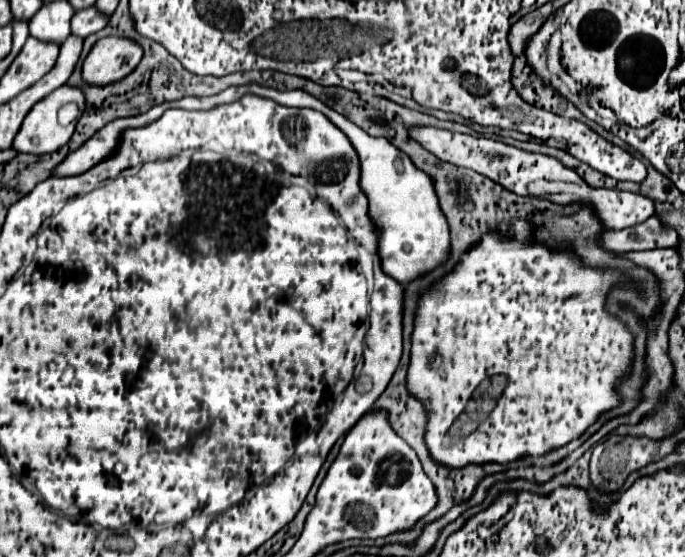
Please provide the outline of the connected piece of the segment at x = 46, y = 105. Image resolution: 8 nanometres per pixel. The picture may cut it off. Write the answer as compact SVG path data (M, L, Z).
M63 85L61 89L57 89L57 93L51 93L49 97L45 97L45 101L39 101L29 113L27 117L23 119L23 125L19 129L19 133L15 135L15 141L13 141L13 149L17 153L31 153L31 155L45 155L45 153L53 153L57 151L59 147L63 147L71 135L73 135L73 129L75 129L75 123L69 123L67 127L59 125L57 121L57 111L67 105L67 103L77 103L79 107L85 107L85 97L79 89L71 89L69 85Z

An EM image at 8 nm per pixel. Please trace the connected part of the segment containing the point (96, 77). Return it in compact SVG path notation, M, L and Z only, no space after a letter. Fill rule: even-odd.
M105 37L95 43L83 61L81 77L87 85L109 85L127 77L141 61L141 47L129 39Z

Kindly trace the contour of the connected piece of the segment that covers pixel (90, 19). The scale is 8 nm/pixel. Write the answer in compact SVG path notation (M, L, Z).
M89 7L89 9L83 9L83 11L77 11L71 19L71 33L85 39L97 31L101 31L105 25L107 25L107 15L101 15L95 7Z

